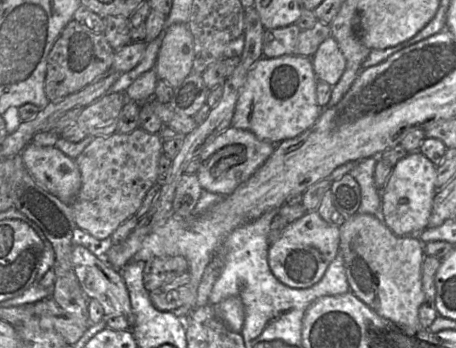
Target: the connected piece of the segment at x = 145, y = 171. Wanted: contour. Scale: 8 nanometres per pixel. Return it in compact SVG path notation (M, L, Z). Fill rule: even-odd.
M138 127L129 134L116 132L94 137L74 159L81 174L80 190L70 204L76 227L103 240L111 237L119 225L134 216L146 193L157 183L162 144L158 133L151 134Z

